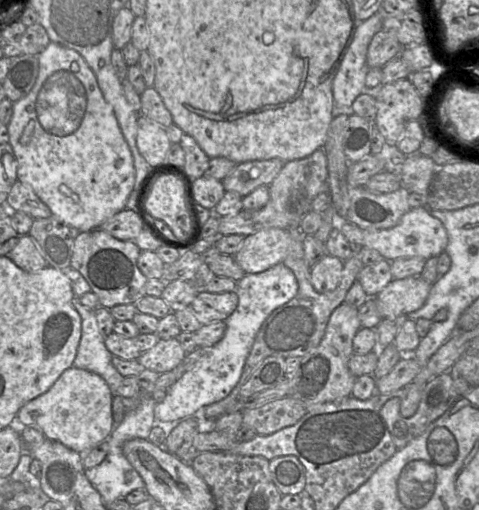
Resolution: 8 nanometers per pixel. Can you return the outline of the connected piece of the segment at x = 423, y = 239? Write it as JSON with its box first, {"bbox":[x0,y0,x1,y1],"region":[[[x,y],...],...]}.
{"bbox":[341,207,449,261],"region":[[[427,207],[410,209],[401,218],[400,222],[390,229],[363,230],[347,222],[342,227],[341,232],[352,244],[362,248],[375,249],[388,261],[412,257],[422,257],[424,259],[439,257],[445,252],[449,242],[444,224],[435,218]]]}

